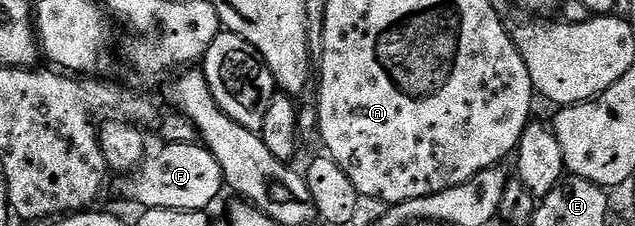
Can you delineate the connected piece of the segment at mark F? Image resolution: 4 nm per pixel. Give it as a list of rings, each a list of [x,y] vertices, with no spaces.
[[[201,143],[166,144],[158,153],[147,155],[141,165],[125,177],[122,192],[130,200],[142,204],[143,209],[167,208],[168,210],[209,209],[210,203],[224,192],[220,162]]]

